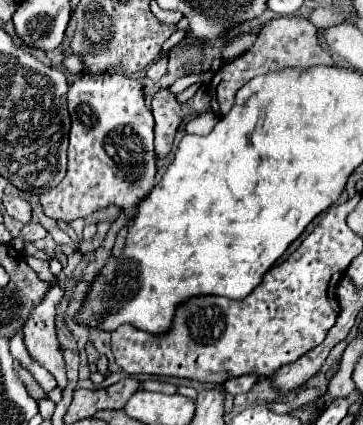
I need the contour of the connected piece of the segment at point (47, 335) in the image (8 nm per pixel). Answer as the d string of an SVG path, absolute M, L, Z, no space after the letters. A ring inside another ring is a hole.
M52 286L44 296L44 302L40 302L36 310L32 310L32 318L28 318L24 326L24 344L28 348L28 354L58 380L60 390L64 390L68 384L66 362L54 324L56 306L62 302L62 298L64 290L60 286Z

